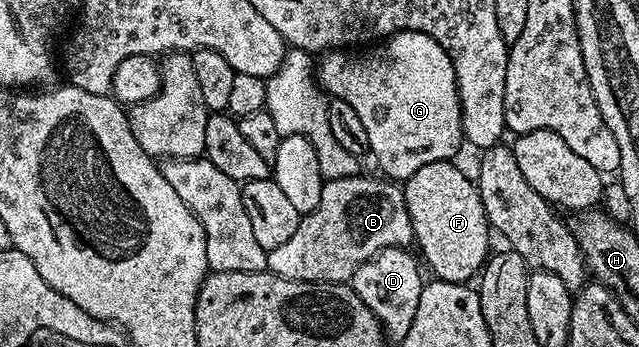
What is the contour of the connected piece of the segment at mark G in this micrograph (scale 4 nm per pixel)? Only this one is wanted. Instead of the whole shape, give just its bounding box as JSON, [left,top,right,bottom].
[318,32,464,182]

